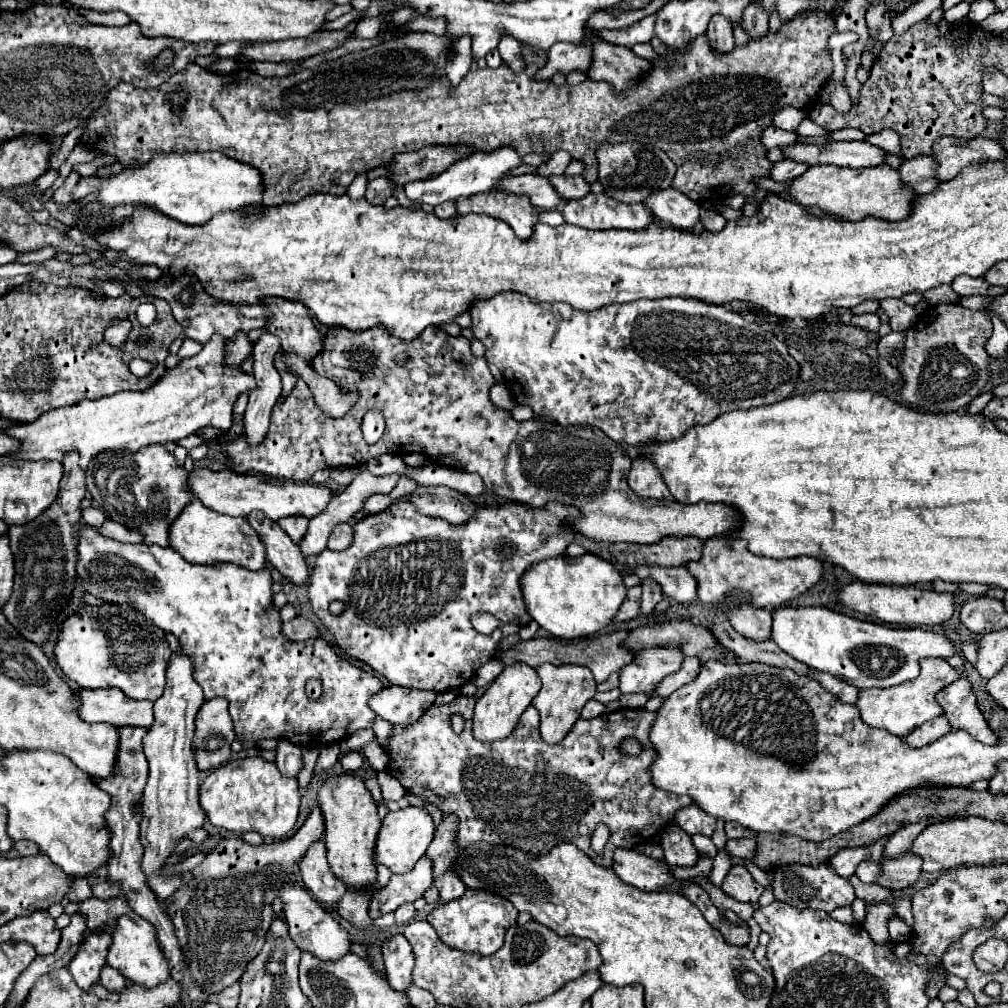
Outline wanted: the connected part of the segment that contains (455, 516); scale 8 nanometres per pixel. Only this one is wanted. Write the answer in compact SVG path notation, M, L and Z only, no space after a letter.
M418 486L410 494L410 502L414 502L420 514L444 518L454 526L470 520L476 510L472 500L446 486Z

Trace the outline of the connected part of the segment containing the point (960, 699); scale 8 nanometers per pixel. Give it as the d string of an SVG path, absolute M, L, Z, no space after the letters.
M966 674L938 692L938 704L944 708L944 714L950 720L952 728L966 730L982 744L996 744L996 734L986 724Z

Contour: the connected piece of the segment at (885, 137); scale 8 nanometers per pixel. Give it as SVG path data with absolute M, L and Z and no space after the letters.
M882 130L878 134L870 134L866 136L866 142L872 142L874 146L886 150L886 152L892 152L892 154L900 154L900 138L896 132L890 132L890 130Z

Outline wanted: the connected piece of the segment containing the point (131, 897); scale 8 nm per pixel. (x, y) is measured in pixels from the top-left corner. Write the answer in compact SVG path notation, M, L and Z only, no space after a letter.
M134 726L118 728L118 762L114 764L114 774L110 774L110 778L98 778L98 780L94 780L94 784L112 796L112 806L106 812L106 824L110 826L110 832L112 832L110 848L114 850L114 860L110 860L110 866L108 866L110 880L120 880L122 882L120 894L128 898L128 904L134 908L134 912L140 914L142 918L150 920L150 924L156 926L160 946L162 946L162 950L166 950L164 954L166 954L170 966L174 968L178 964L184 964L180 944L174 936L174 926L172 926L170 918L164 914L164 910L158 906L154 894L150 892L150 888L146 884L146 876L142 874L142 868L140 868L144 848L140 844L140 814L134 814L134 806L140 802L142 790L146 786L146 778L148 778L148 762L142 752L144 734L146 734L146 730L134 728Z

